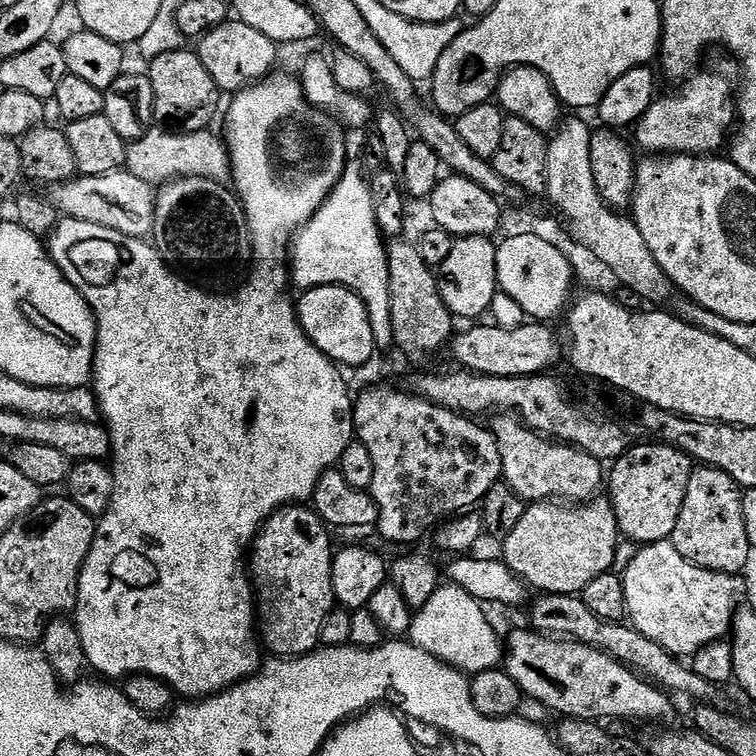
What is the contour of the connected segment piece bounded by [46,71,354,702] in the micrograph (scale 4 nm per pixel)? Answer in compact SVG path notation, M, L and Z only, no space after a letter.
M275 72L235 93L231 97L228 117L224 120L222 139L228 152L230 180L244 206L248 231L252 234L254 257L254 267L247 273L248 281L233 296L215 296L212 292L203 292L202 289L187 284L182 277L175 276L180 274L165 264L164 257L147 239L118 234L118 230L94 226L94 222L61 219L46 240L46 249L52 261L64 277L71 280L96 316L96 357L92 363L91 383L94 385L96 401L100 403L102 423L108 429L108 437L112 443L112 487L108 509L99 517L92 549L82 566L74 609L74 623L82 638L82 650L88 659L87 667L91 671L93 668L94 671L101 672L104 675L101 677L112 682L120 682L129 677L164 680L177 697L184 696L180 698L187 698L192 702L202 700L205 696L217 696L219 692L240 684L258 671L262 657L258 636L254 631L254 589L246 571L246 553L264 521L277 508L311 501L320 475L339 465L346 446L354 443L354 400L351 395L348 397L348 384L343 376L345 373L329 356L317 350L302 330L297 305L288 297L290 272L286 267L286 257L294 234L323 206L325 198L332 193L344 174L344 132L340 128L332 128L334 120L329 113L313 108L304 99L304 86L297 77L295 80L284 72Z

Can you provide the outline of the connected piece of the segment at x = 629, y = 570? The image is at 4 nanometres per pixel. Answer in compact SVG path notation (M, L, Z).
M671 540L645 544L635 549L632 561L622 571L626 590L627 619L632 627L637 628L646 638L658 642L665 650L677 658L691 658L702 646L723 640L731 633L732 619L736 609L745 599L743 575L730 572L711 572L692 564L672 545Z

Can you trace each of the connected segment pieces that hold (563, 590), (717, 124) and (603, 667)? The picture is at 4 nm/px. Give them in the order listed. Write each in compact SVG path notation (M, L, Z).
M596 498L579 506L569 506L564 502L532 502L525 507L518 526L502 541L502 559L518 579L523 580L529 589L537 588L540 594L553 596L574 596L583 593L589 582L594 582L598 574L613 571L616 560L616 547L622 544L620 527L607 498Z
M700 70L681 84L684 85L669 96L661 95L653 100L644 117L634 126L635 147L640 147L644 154L706 156L719 153L723 144L725 147L738 120L738 100L734 92L732 96L731 82L720 72Z
M512 632L506 636L506 651L502 661L505 672L518 682L529 701L537 700L552 712L561 712L564 718L608 722L604 720L668 720L675 714L669 693L659 689L643 676L610 658L606 652L585 644L575 644L573 640L561 640L551 636L541 636L538 632Z

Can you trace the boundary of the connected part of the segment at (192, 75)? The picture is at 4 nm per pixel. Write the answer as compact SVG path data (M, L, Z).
M181 50L162 54L150 61L148 77L154 92L154 120L159 127L174 132L203 132L220 108L222 93L210 78L206 66L197 58L195 51Z

